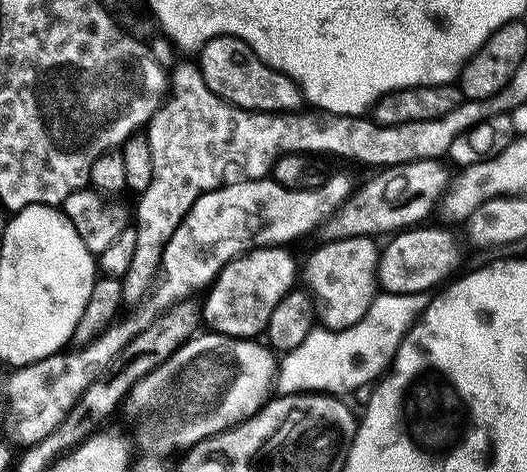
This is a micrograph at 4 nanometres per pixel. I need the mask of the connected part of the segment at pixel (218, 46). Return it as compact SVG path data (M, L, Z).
M223 35L206 41L198 53L198 66L208 88L233 107L261 113L296 113L305 106L304 94L296 82L268 67L241 39Z

